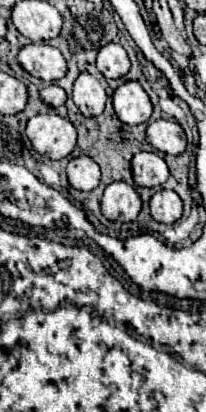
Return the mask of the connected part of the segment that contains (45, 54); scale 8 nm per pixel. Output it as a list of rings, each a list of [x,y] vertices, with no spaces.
[[[28,44],[20,50],[18,62],[26,72],[34,78],[42,78],[46,82],[56,82],[66,76],[68,64],[62,52],[48,44]]]

